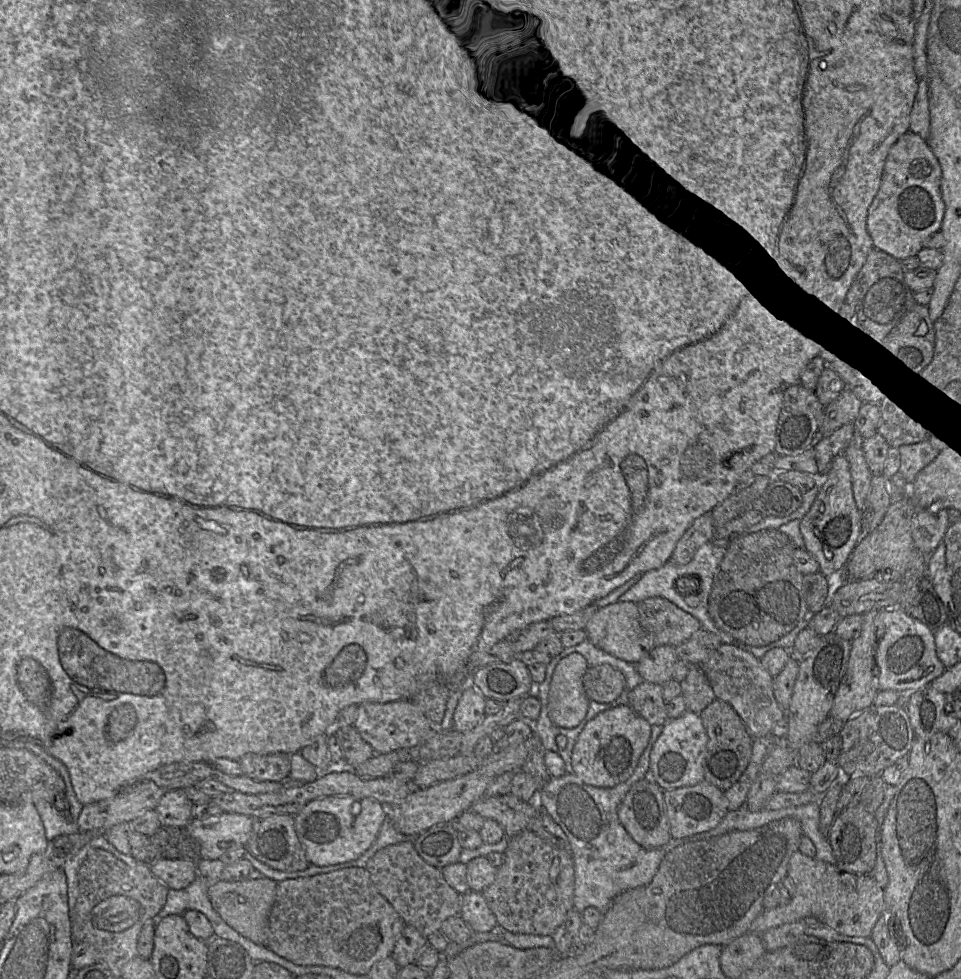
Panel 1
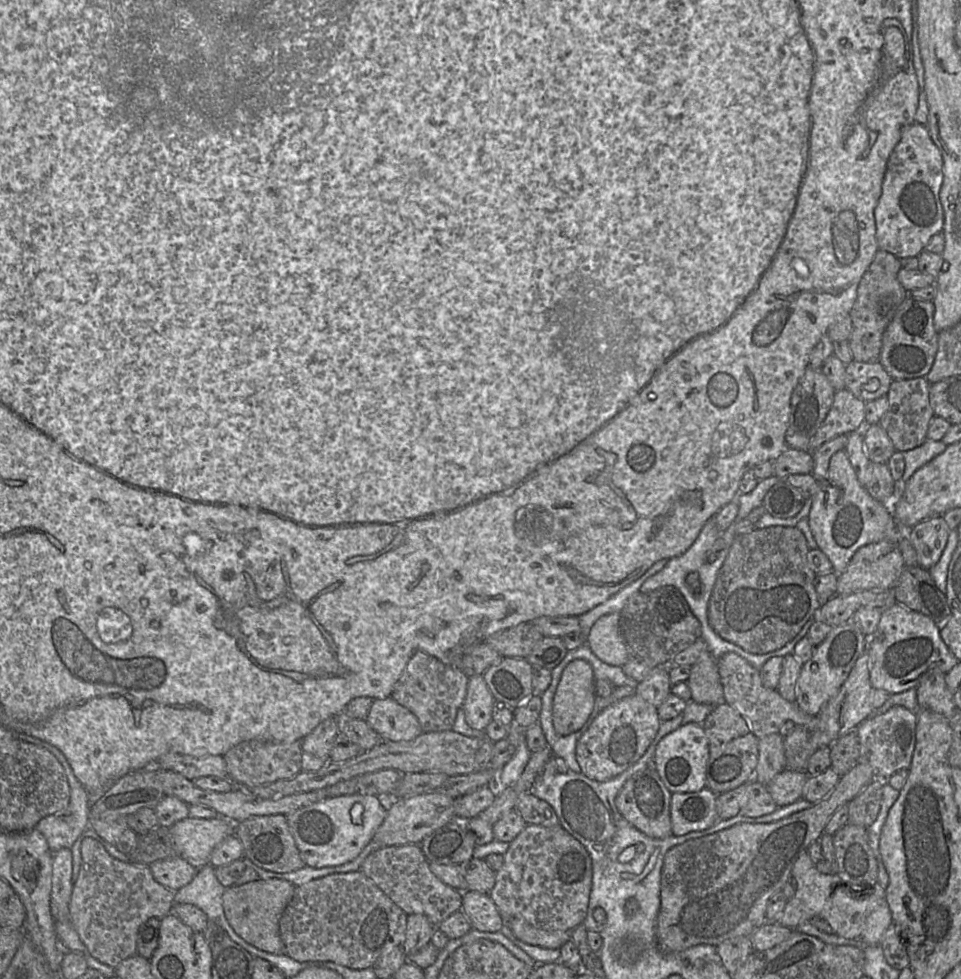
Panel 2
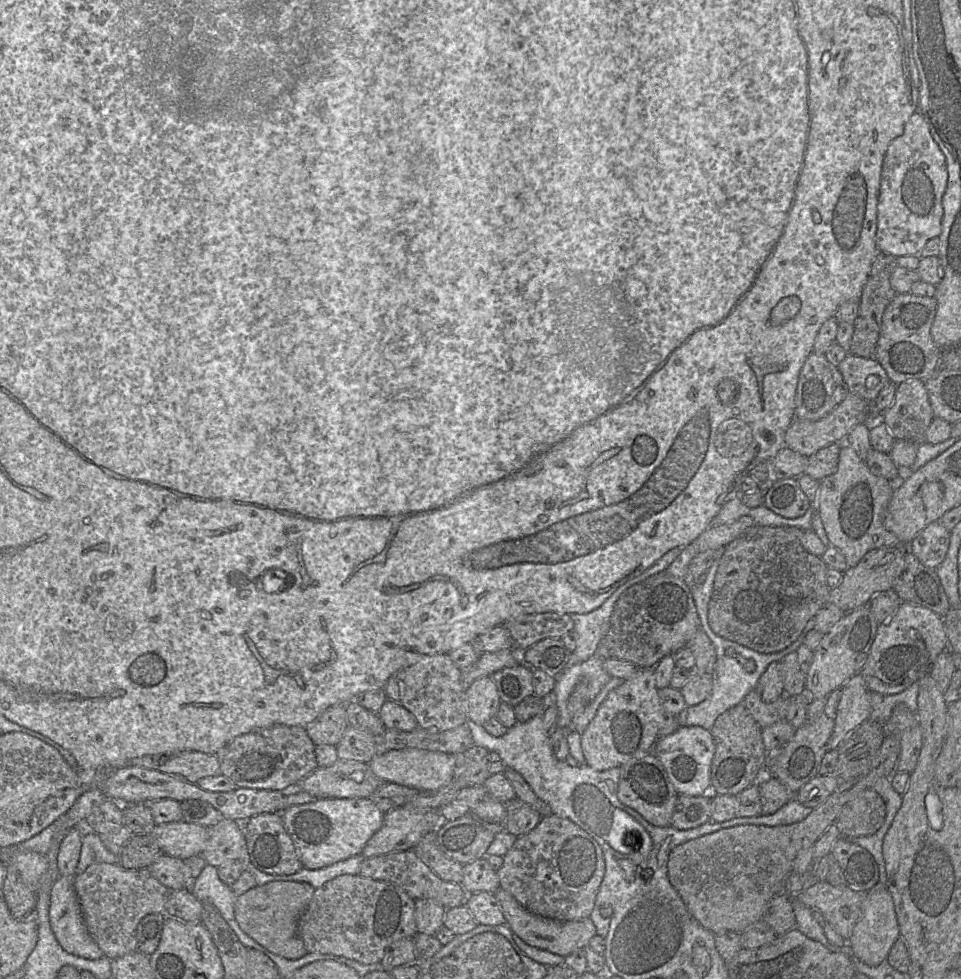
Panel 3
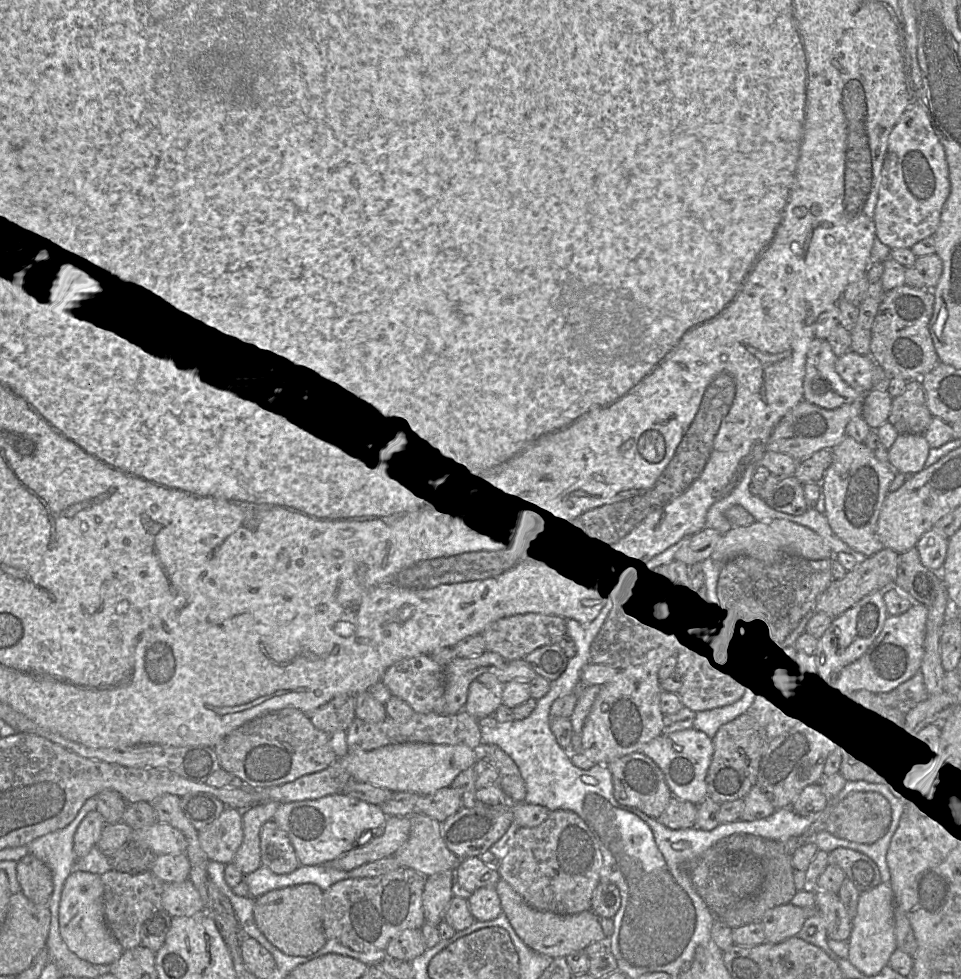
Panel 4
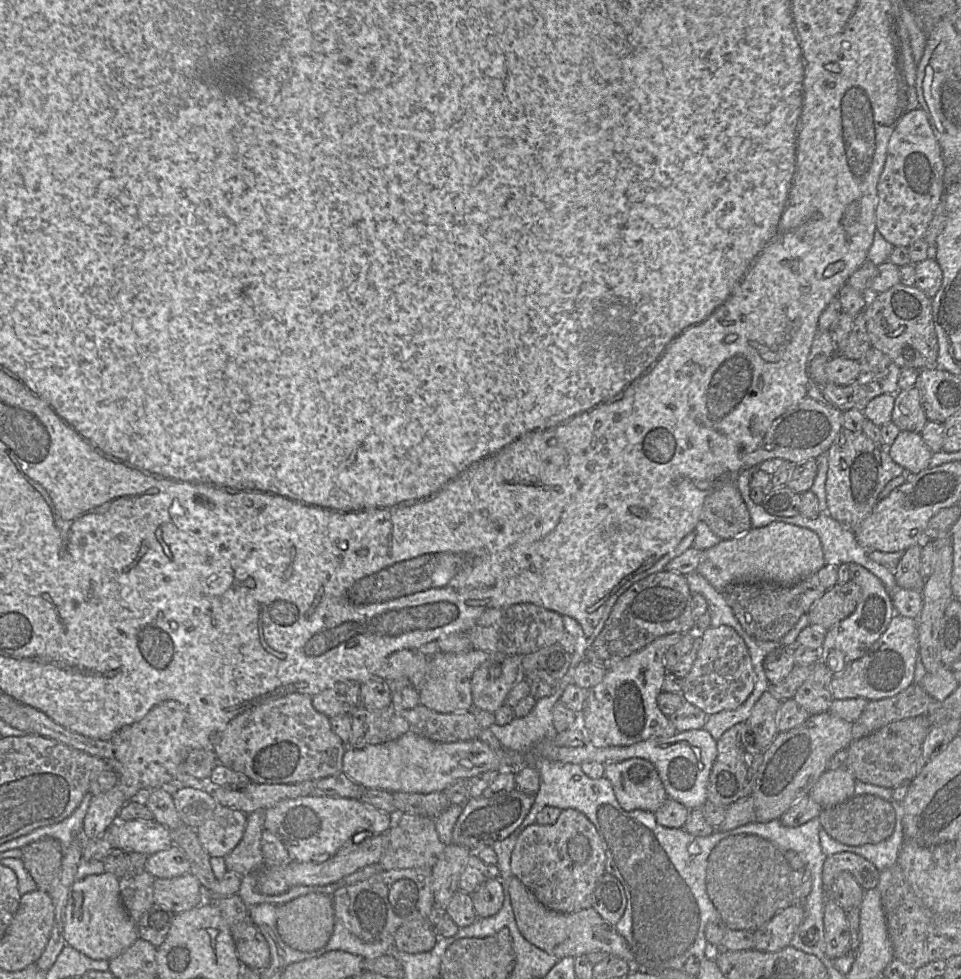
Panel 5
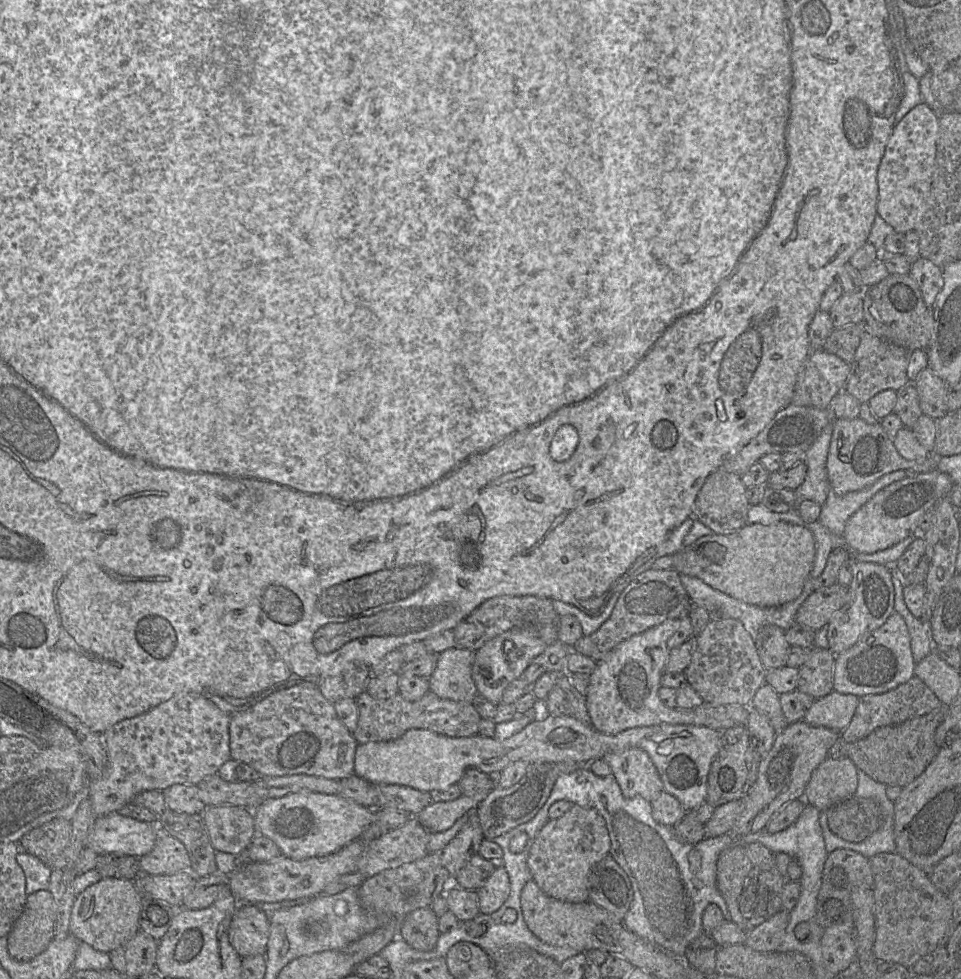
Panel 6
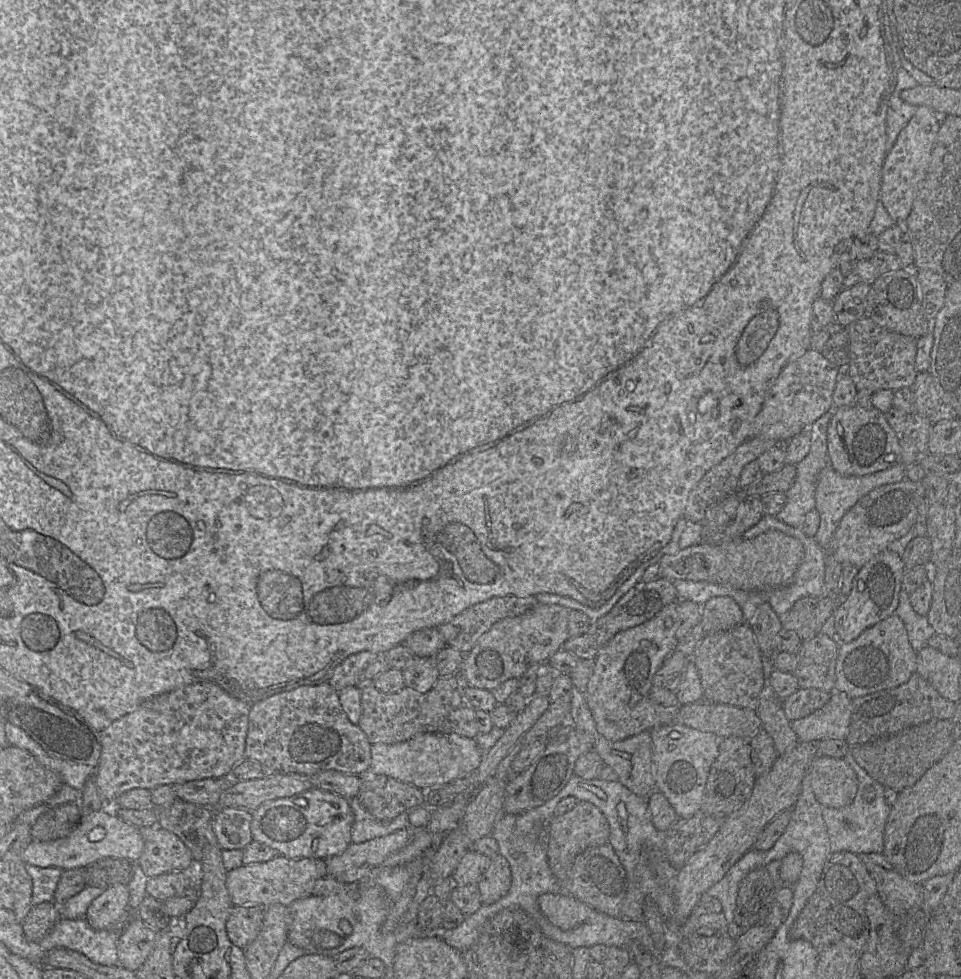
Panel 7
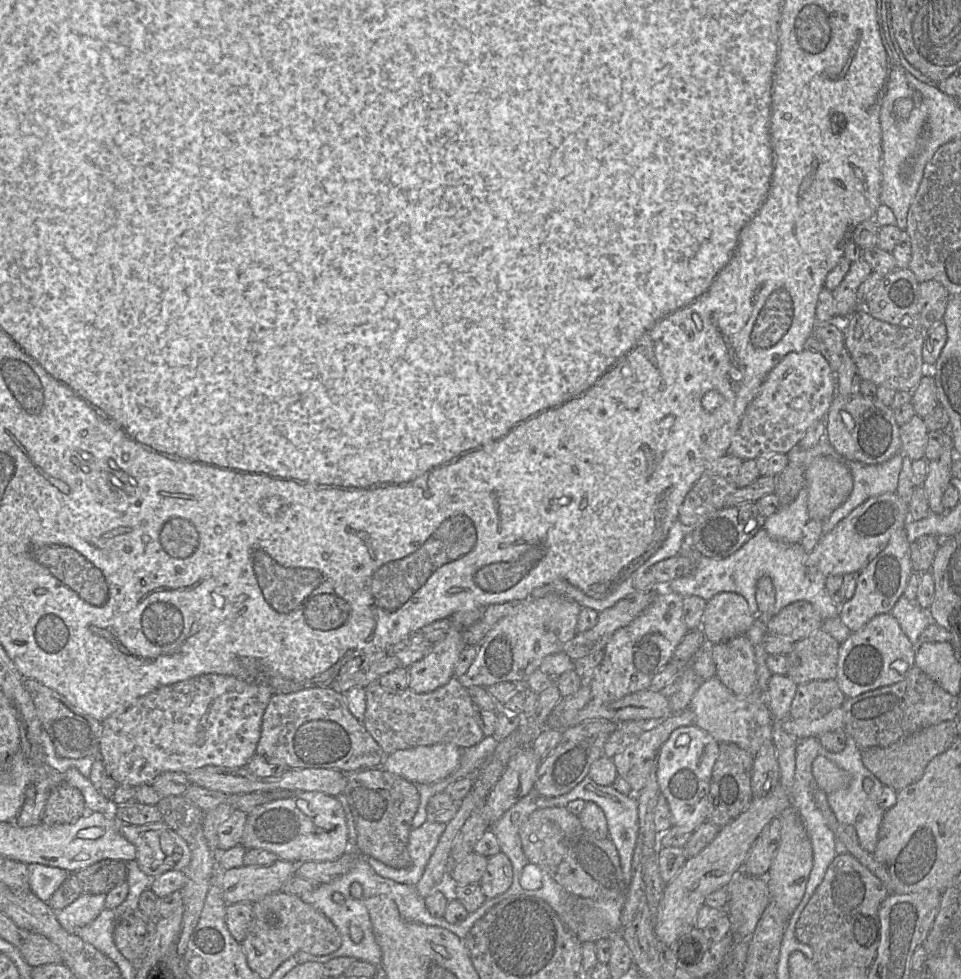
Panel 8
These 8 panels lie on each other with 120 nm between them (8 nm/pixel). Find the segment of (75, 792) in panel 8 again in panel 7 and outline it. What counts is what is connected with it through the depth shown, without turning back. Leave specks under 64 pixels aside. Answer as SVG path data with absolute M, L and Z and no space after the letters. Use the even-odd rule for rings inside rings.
M64 803L43 813L31 827L31 838L35 841L53 841L68 836L82 818L80 807Z

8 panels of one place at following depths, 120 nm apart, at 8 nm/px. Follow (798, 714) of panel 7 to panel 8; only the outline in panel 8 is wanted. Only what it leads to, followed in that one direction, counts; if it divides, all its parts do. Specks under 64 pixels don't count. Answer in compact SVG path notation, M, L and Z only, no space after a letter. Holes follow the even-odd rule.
M835 679L815 680L798 685L788 717L793 720L819 719L841 707L845 699Z

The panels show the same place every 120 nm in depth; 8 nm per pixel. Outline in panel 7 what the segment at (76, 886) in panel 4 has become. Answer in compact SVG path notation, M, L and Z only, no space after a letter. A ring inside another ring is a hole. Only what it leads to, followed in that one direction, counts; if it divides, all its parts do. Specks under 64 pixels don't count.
M113 885L90 904L84 918L97 930L123 930L133 918L129 896L127 885Z

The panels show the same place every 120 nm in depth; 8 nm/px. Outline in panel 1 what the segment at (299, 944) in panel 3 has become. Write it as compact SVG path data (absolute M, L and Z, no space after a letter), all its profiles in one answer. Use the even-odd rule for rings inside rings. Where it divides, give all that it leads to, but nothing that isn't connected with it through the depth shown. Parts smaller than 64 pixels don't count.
M261 877L242 881L211 881L208 896L215 911L242 936L259 945L267 944L269 936L269 915L275 901L278 882Z

